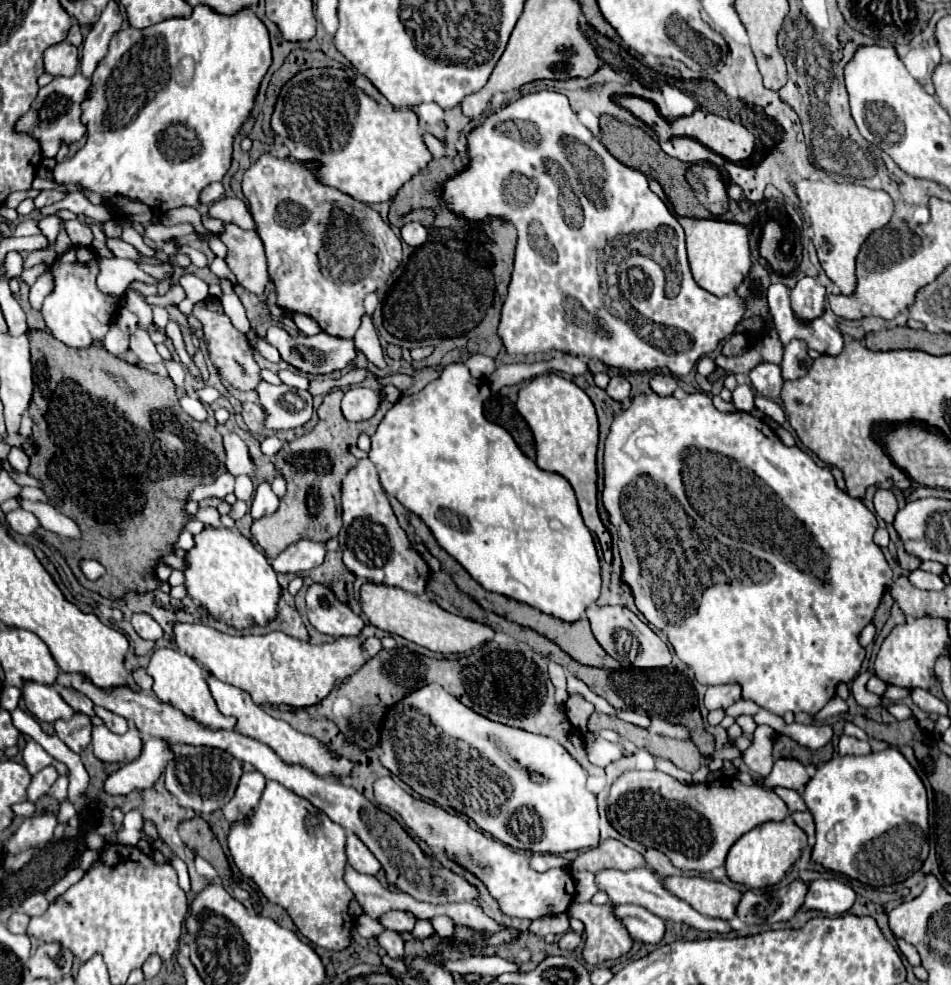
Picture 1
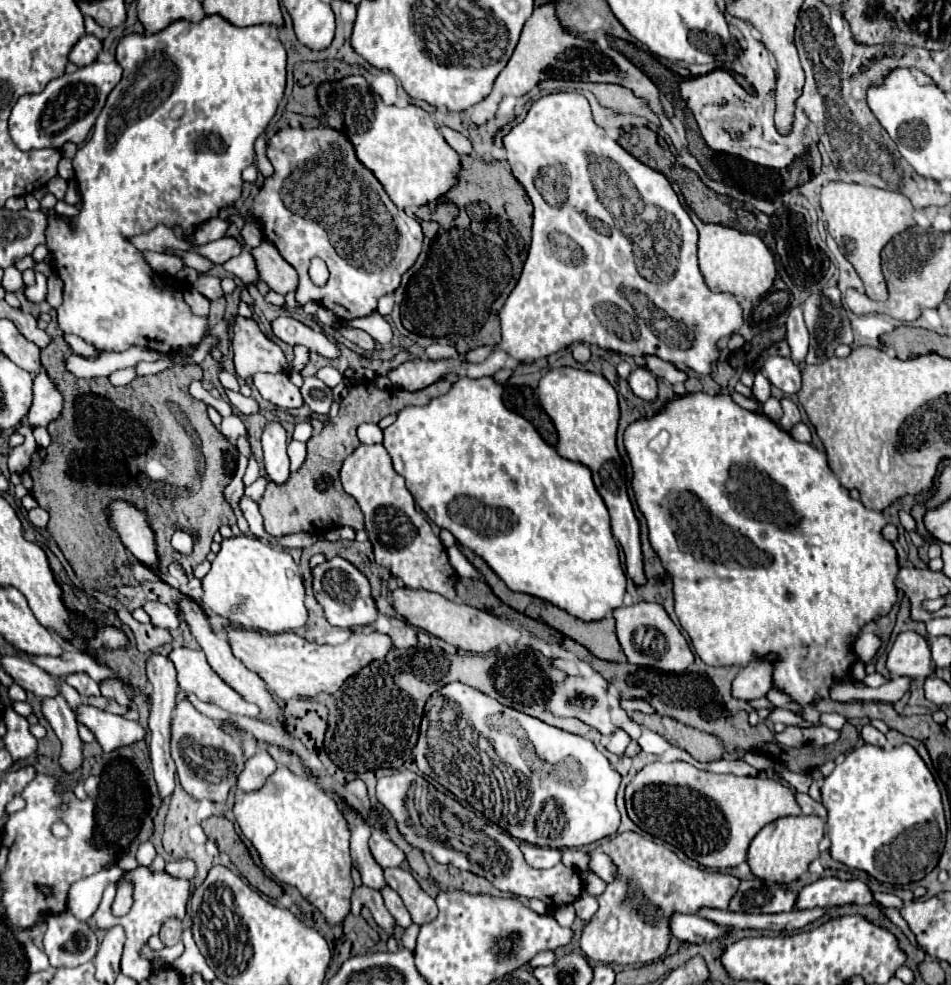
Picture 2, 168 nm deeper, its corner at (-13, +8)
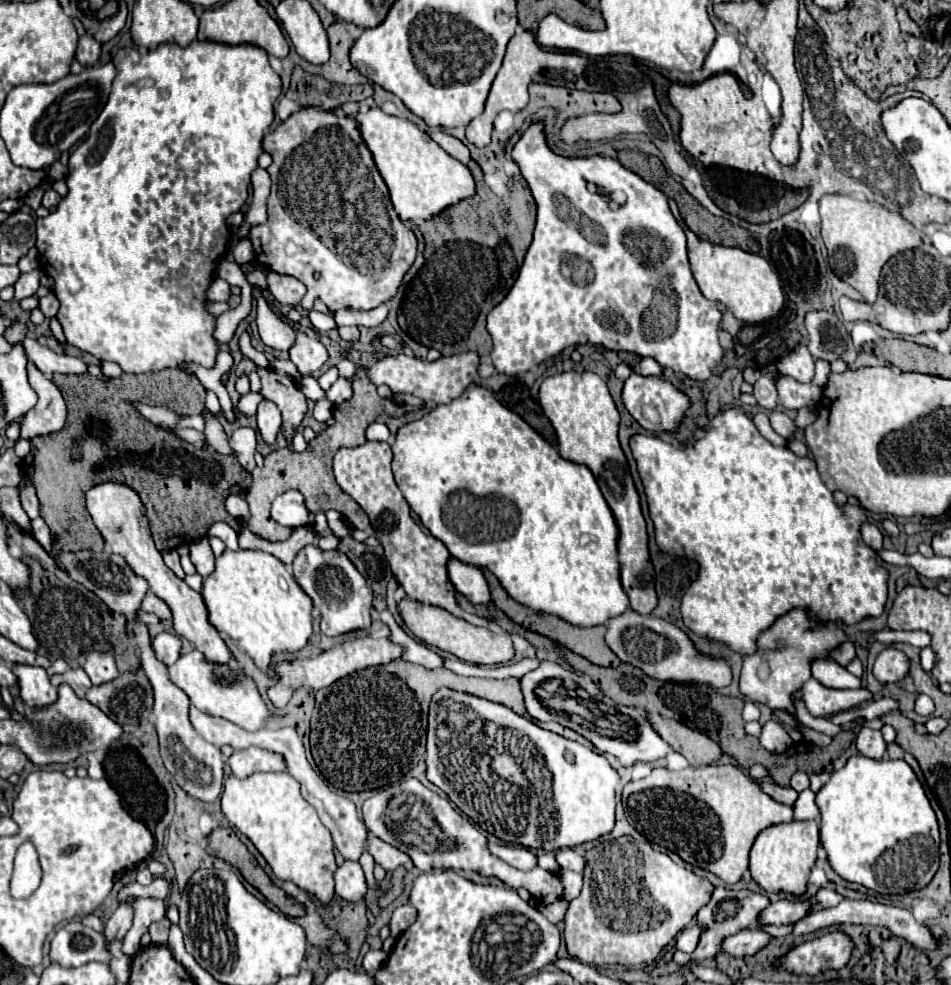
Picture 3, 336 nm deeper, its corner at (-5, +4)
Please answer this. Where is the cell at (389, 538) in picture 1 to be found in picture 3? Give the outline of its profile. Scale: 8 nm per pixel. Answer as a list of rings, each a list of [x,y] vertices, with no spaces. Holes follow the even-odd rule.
[[[367,441],[365,445],[353,447],[353,449],[339,449],[333,459],[335,481],[367,513],[371,527],[375,531],[375,537],[385,551],[389,569],[391,569],[393,577],[399,581],[399,585],[405,589],[409,599],[443,607],[449,613],[453,613],[455,617],[461,617],[461,619],[481,625],[481,627],[489,627],[487,619],[465,613],[457,605],[455,587],[447,575],[447,561],[449,561],[451,553],[447,551],[445,543],[441,543],[433,535],[425,535],[423,529],[409,515],[411,513],[409,505],[393,481],[391,459],[393,459],[393,455],[391,455],[389,443],[379,443],[379,441]]]

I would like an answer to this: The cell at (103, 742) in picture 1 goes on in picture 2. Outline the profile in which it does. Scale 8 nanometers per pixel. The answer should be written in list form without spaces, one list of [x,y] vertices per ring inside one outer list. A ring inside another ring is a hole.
[[[87,703],[77,707],[77,721],[83,723],[95,735],[95,739],[107,753],[145,737],[145,731],[137,721],[101,711]]]

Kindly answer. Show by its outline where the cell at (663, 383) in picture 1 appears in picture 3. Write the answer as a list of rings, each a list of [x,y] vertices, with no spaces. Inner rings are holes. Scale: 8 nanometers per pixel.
[[[643,357],[643,359],[633,367],[633,371],[639,373],[639,375],[645,375],[645,377],[649,377],[649,375],[661,377],[661,373],[663,373],[663,369],[659,367],[659,363],[657,363],[655,359],[649,359],[649,357]]]

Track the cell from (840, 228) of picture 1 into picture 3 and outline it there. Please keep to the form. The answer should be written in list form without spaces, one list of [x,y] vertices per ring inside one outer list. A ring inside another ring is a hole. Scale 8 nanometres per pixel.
[[[825,195],[819,201],[819,213],[821,213],[821,237],[829,251],[831,269],[837,273],[839,279],[853,285],[867,303],[873,303],[877,299],[879,273],[881,273],[881,267],[887,263],[887,259],[897,255],[899,251],[915,249],[921,245],[921,233],[909,221],[905,221],[899,213],[889,211],[881,205],[873,205],[869,201],[857,201],[849,195]]]

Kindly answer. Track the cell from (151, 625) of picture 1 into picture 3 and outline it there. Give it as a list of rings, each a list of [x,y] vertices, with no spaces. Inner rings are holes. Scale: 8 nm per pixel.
[[[151,591],[145,595],[145,599],[143,599],[143,603],[141,603],[141,611],[155,613],[161,621],[171,619],[171,611],[169,611],[169,607],[167,607],[159,597],[155,597]]]

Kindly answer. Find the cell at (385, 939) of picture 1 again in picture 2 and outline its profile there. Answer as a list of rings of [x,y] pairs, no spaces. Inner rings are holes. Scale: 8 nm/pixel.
[[[361,885],[361,887],[355,887],[353,889],[353,895],[351,895],[351,913],[359,913],[359,903],[369,907],[373,919],[377,921],[377,925],[381,925],[389,935],[393,933],[395,929],[395,921],[391,917],[391,913],[387,911],[385,903],[383,903],[383,897],[377,889],[371,889],[367,885]]]

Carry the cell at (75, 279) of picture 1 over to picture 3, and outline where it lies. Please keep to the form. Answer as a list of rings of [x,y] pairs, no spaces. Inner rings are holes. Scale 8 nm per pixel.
[[[195,39],[187,47],[177,43],[161,43],[147,53],[141,53],[135,47],[123,47],[115,53],[113,65],[117,67],[117,77],[113,81],[107,105],[93,121],[83,143],[69,157],[69,193],[61,199],[51,215],[37,219],[41,271],[55,281],[53,293],[61,303],[57,319],[69,345],[75,345],[77,349],[87,351],[101,361],[113,361],[125,373],[161,371],[165,367],[177,367],[181,361],[195,361],[203,367],[211,367],[219,347],[213,341],[215,317],[205,313],[205,289],[211,283],[219,261],[227,253],[227,237],[231,231],[227,229],[225,219],[231,213],[237,213],[247,201],[249,175],[253,169],[257,169],[257,157],[263,153],[263,133],[273,123],[273,105],[281,95],[281,77],[271,69],[269,53],[265,49],[249,43],[227,45],[209,39]]]

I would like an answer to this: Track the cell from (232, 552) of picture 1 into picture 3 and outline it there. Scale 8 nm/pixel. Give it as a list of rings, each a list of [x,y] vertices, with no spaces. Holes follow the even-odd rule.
[[[225,549],[217,559],[215,559],[215,571],[205,577],[203,581],[203,591],[205,607],[209,613],[209,623],[221,633],[227,633],[233,641],[237,641],[239,649],[243,649],[261,671],[269,671],[269,665],[283,655],[285,651],[299,651],[305,647],[309,635],[311,635],[311,599],[305,595],[305,591],[297,585],[293,575],[285,569],[285,565],[265,553],[265,551],[229,551]]]

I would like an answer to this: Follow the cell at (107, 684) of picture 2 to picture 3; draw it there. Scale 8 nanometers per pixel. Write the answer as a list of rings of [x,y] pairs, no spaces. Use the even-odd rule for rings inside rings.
[[[93,651],[89,653],[85,665],[83,665],[85,673],[89,675],[93,685],[101,685],[101,683],[109,683],[113,679],[117,679],[117,667],[115,667],[115,659],[113,659],[113,651]]]

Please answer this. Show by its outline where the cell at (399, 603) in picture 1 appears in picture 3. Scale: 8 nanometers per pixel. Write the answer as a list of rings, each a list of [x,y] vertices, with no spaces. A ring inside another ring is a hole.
[[[401,599],[397,603],[399,615],[405,621],[405,625],[409,627],[409,631],[419,637],[421,641],[425,641],[427,645],[439,647],[445,653],[451,653],[455,657],[459,657],[461,661],[469,661],[469,663],[483,663],[483,665],[497,665],[497,663],[507,663],[513,659],[515,649],[511,643],[511,637],[505,635],[495,635],[491,629],[485,627],[477,627],[467,623],[465,619],[457,619],[453,615],[449,615],[449,611],[441,609],[441,607],[433,607],[433,605],[425,605],[413,599]]]

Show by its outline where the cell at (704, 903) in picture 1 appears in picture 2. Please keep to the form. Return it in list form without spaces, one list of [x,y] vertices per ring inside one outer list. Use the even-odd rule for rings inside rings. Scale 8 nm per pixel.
[[[633,831],[603,839],[601,849],[611,857],[617,873],[615,879],[607,883],[607,889],[597,897],[599,909],[585,923],[579,945],[585,957],[605,965],[645,965],[657,961],[669,947],[671,915],[693,915],[703,907],[725,909],[733,897],[733,891],[737,891],[741,883],[733,875],[691,867],[665,845],[653,843]]]

